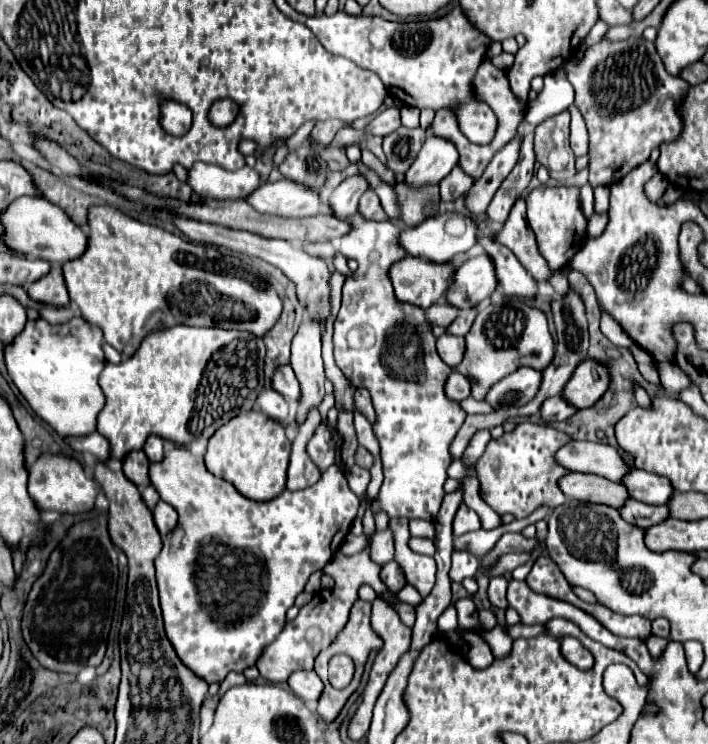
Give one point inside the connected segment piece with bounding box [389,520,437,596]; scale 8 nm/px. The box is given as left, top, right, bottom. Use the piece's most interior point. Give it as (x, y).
(419, 570)

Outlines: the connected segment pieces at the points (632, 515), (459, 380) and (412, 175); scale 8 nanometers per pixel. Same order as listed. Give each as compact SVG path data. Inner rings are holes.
M629 500L621 510L621 516L641 528L649 528L653 524L661 524L663 520L669 518L669 506L651 506L651 504L643 504L637 500Z
M451 372L447 384L445 384L445 394L451 400L465 400L471 394L471 382L467 376L459 372Z
M429 134L419 156L411 164L411 168L405 172L403 182L409 188L439 184L457 166L457 160L459 160L457 148L449 140Z

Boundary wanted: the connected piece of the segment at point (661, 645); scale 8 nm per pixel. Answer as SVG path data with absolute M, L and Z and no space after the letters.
M649 636L649 640L647 640L647 648L649 648L649 652L651 652L651 656L653 656L653 658L659 658L659 656L663 654L665 646L667 646L667 640L665 640L665 638Z

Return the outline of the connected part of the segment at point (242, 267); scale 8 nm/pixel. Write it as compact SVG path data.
M109 205L93 206L89 210L89 246L83 256L63 264L63 274L71 300L79 306L81 316L103 330L105 342L111 344L123 358L131 358L141 340L159 328L177 324L201 328L247 330L263 336L275 326L283 304L275 290L261 278L261 274L239 258L225 256L215 246L189 242L163 228L133 220L123 211Z

